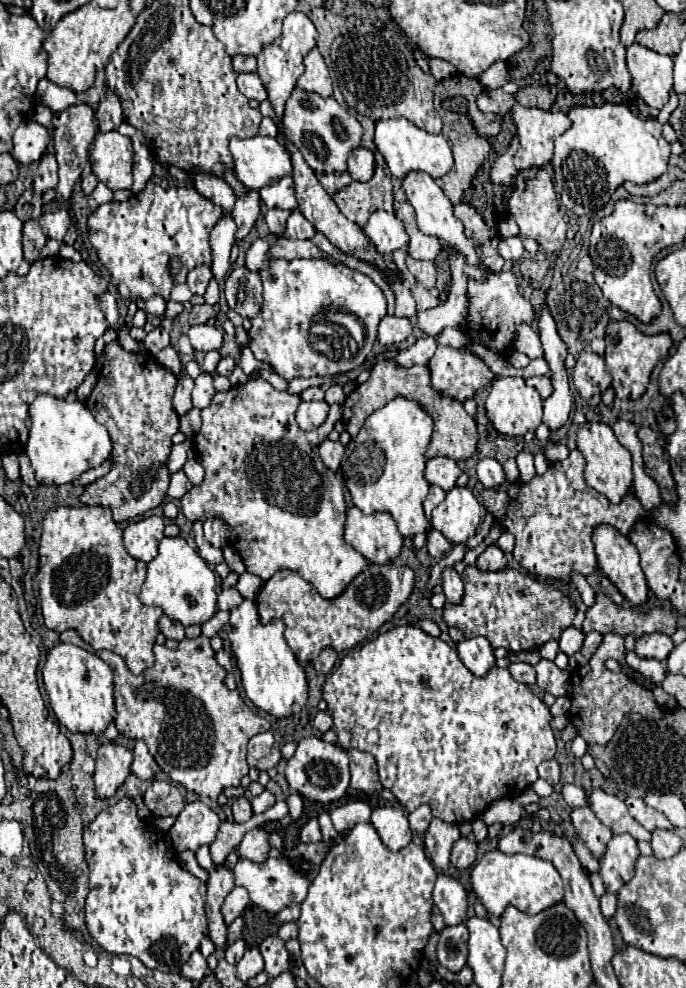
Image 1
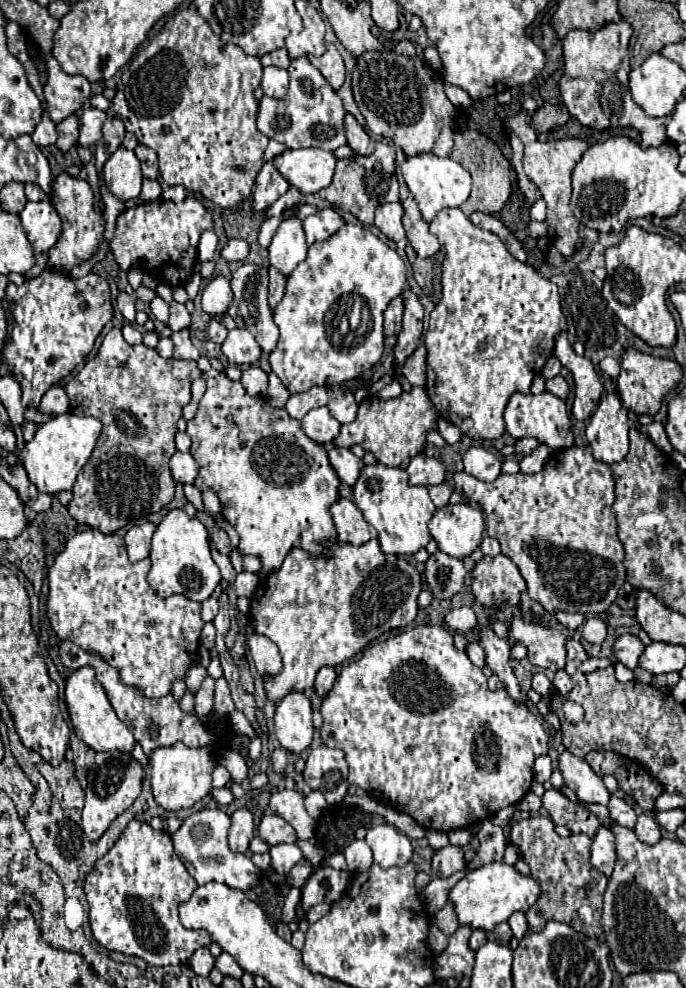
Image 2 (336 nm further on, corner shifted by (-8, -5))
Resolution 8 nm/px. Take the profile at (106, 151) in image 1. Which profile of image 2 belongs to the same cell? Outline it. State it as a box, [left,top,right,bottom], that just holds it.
[103,147,141,201]

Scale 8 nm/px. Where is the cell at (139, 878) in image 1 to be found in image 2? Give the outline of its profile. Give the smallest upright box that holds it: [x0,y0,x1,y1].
[85,821,211,967]

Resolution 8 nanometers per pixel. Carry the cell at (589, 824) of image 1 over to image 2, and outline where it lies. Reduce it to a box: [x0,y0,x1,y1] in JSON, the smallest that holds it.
[543,789,601,837]

